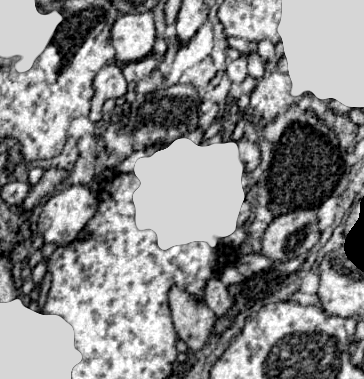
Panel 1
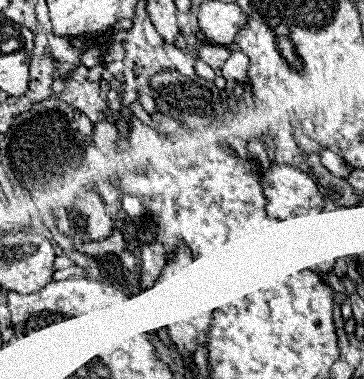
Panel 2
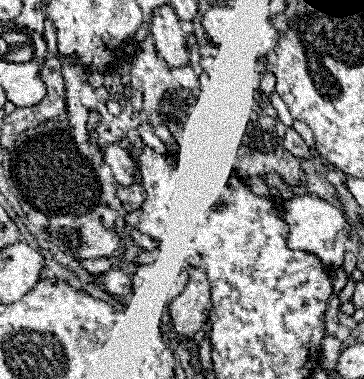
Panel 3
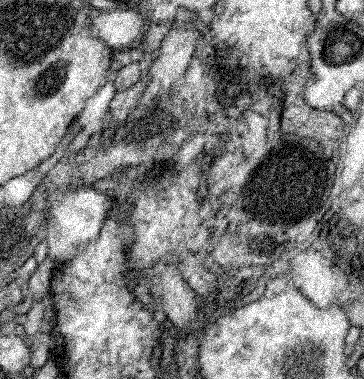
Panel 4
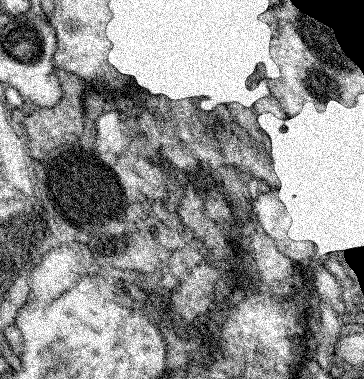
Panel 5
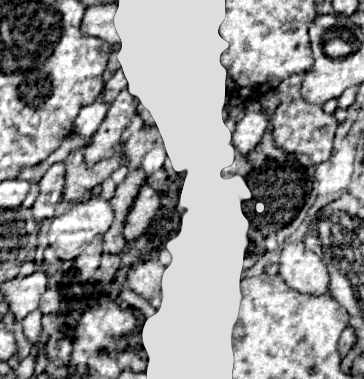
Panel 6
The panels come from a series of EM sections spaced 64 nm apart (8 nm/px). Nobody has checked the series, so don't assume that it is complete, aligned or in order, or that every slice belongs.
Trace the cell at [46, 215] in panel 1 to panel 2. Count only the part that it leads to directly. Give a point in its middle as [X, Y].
[293, 195]

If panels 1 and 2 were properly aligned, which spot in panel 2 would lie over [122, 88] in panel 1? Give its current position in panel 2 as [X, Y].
[227, 74]

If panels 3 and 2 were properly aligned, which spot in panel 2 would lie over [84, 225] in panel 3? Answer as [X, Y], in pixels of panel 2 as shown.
[96, 203]

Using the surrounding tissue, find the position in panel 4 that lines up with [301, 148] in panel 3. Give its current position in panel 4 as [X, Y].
[82, 141]

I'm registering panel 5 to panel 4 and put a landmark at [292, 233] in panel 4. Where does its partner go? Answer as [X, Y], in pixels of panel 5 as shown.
[71, 233]

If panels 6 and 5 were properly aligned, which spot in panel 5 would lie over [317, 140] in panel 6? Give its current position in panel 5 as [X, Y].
[46, 140]

